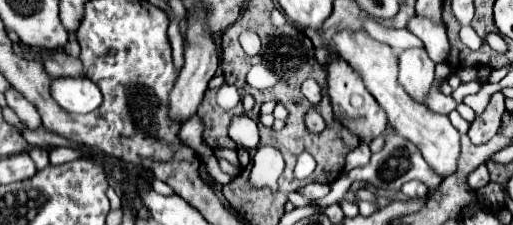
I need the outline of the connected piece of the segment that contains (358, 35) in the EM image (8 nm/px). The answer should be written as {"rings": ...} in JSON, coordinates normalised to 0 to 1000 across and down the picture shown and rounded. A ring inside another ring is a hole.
{"rings":[[[684,129],[661,138],[649,164],[649,200],[657,209],[657,236],[669,244],[669,262],[704,324],[723,422],[731,422],[731,440],[754,493],[758,573],[770,573],[774,591],[801,618],[817,653],[825,707],[844,742],[844,760],[860,796],[883,778],[891,760],[891,707],[895,707],[895,680],[899,680],[895,582],[879,556],[871,511],[840,502],[832,476],[809,458],[793,422],[793,404],[786,404],[786,378],[774,360],[774,271],[778,262],[766,236],[766,218],[750,191],[723,173],[712,138],[684,138]]]}

